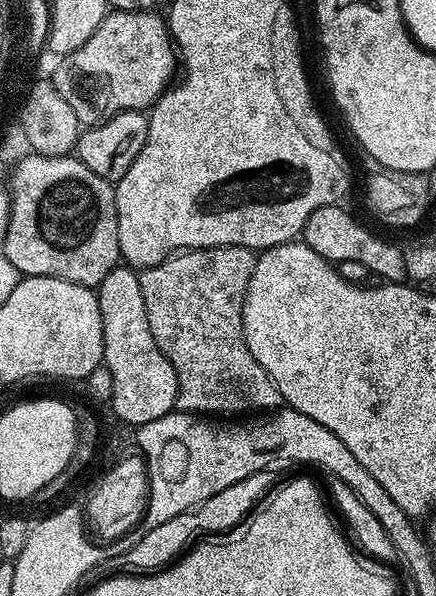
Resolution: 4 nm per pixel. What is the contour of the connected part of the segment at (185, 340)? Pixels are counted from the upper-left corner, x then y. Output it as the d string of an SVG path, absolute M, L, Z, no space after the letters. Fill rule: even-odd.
M235 245L183 249L181 253L173 253L160 263L138 273L148 327L152 327L152 339L156 339L156 347L160 347L160 351L176 371L176 405L181 412L195 415L262 415L283 404L276 383L272 383L268 371L264 371L264 367L260 367L256 359L252 359L252 351L248 351L248 343L244 339L242 304L255 260L255 250Z

